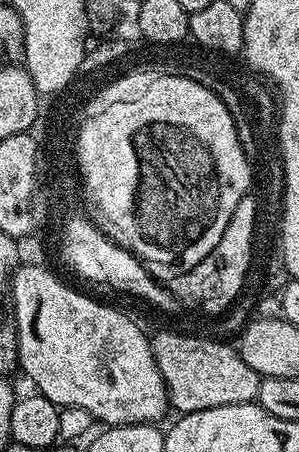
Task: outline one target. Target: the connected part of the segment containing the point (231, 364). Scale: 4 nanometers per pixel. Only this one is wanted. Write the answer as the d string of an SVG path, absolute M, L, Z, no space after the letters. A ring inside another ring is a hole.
M160 333L157 337L151 338L152 343L152 357L156 360L156 366L160 372L160 377L164 381L164 389L168 392L168 403L177 414L183 415L186 413L193 413L194 411L206 411L210 407L226 407L227 405L246 405L256 401L258 395L258 387L260 386L260 374L254 371L254 367L250 367L250 363L246 363L240 358L239 352L235 348L232 349L220 339L213 339L208 337L187 337L184 333Z

